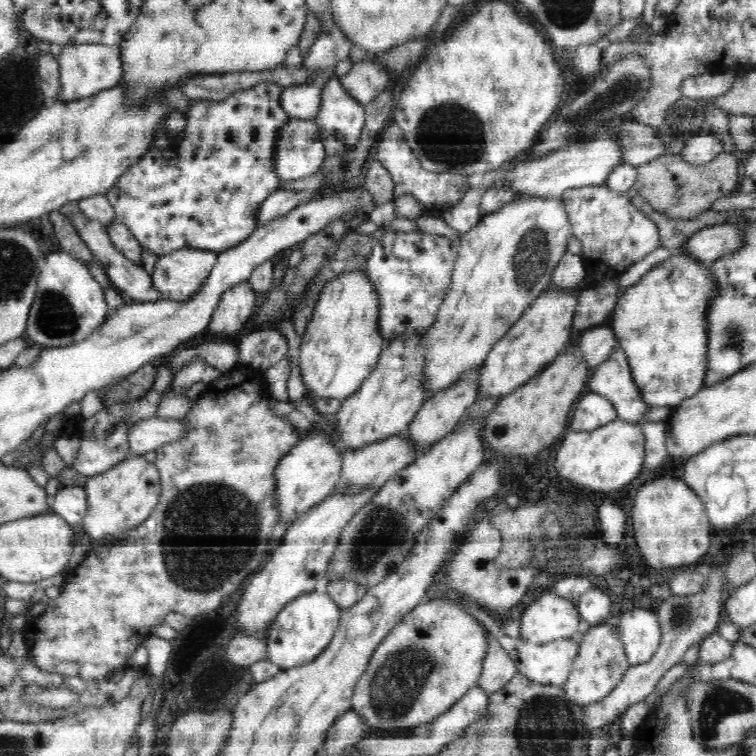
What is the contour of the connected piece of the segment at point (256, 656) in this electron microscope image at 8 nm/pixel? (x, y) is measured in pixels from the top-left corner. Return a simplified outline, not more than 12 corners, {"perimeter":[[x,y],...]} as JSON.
{"perimeter":[[236,634],[224,659],[248,668],[267,658],[265,640]]}

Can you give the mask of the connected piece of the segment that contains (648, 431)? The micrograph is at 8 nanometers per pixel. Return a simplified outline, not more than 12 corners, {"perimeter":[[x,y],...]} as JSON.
{"perimeter":[[668,419],[640,424],[644,472],[665,465]]}

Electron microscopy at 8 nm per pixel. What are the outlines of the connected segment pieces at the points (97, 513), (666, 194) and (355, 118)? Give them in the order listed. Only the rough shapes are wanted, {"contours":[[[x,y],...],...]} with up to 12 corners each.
{"contours":[[[130,455],[86,481],[84,534],[117,547],[144,525],[159,471]],[[668,152],[637,166],[650,208],[696,220],[737,192],[741,164],[722,153],[690,165]],[[340,77],[321,84],[313,121],[328,155],[361,139],[365,108]]]}

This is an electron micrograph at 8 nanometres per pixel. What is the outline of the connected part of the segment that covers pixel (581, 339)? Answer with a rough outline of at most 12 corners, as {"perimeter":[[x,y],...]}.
{"perimeter":[[607,324],[577,335],[582,359],[592,369],[619,346]]}

